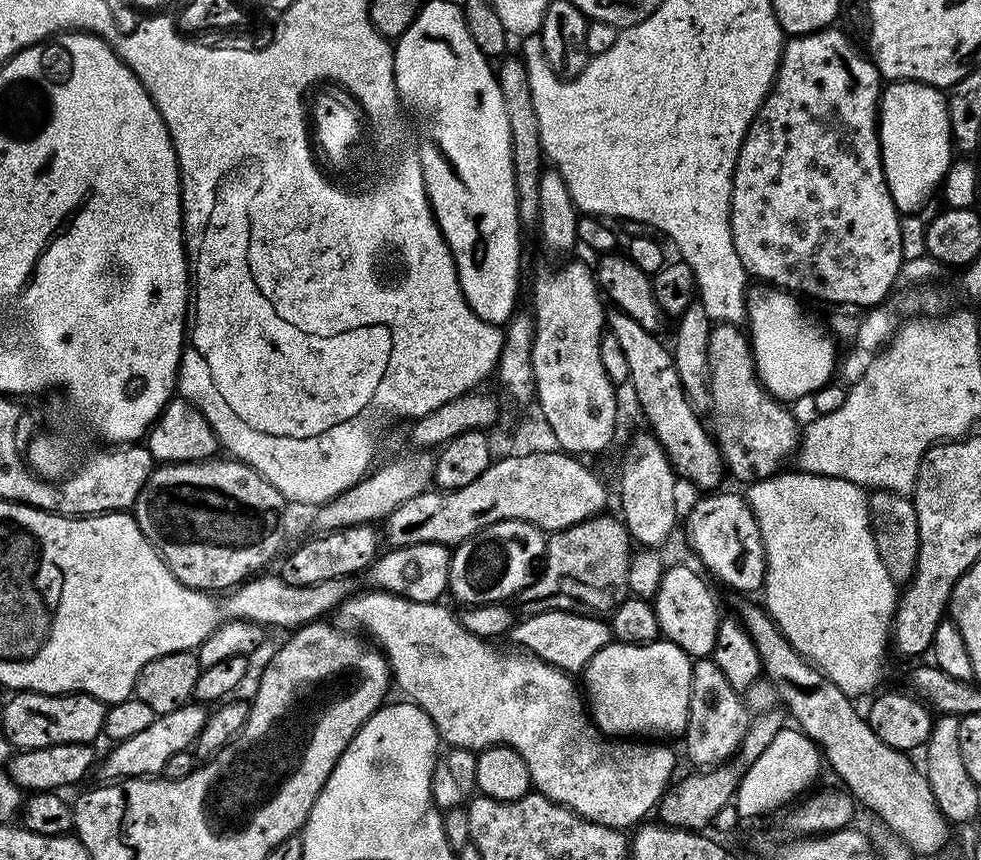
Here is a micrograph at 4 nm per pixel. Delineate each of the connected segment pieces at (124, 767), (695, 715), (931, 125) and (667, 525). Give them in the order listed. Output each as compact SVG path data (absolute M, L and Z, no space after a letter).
M189 702L184 704L178 710L174 710L174 714L166 714L165 716L157 716L156 721L152 723L146 730L134 734L134 738L129 740L121 740L115 745L116 748L108 757L103 757L102 768L104 764L105 777L108 778L156 778L161 775L168 761L173 754L179 752L187 752L195 745L196 740L200 737L200 732L204 729L204 723L208 721L208 712L205 705L200 702Z
M697 659L692 666L688 726L682 733L689 758L696 766L715 766L731 761L740 751L740 743L744 741L749 723L750 713L744 706L741 693L726 682L726 674L718 670L712 659Z
M914 80L892 82L883 89L878 113L878 131L880 133L880 157L884 163L884 177L888 183L890 194L894 198L894 206L901 214L916 212L932 196L932 191L939 189L948 173L948 167L954 159L954 145L948 102L945 93L928 84L917 84Z
M643 430L628 444L624 452L624 465L620 468L620 512L628 528L628 535L637 545L645 549L659 549L672 536L676 528L676 483L678 477L668 461L668 455L651 431Z

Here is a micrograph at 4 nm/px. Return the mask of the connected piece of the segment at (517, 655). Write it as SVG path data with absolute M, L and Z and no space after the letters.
M367 590L368 592L364 592L359 596L359 594L353 594L348 597L347 600L344 601L338 608L338 614L340 614L341 618L345 620L343 623L345 625L348 624L357 624L360 628L365 628L366 631L369 632L367 635L371 637L373 641L382 649L385 656L388 658L388 666L390 669L391 679L394 681L395 687L396 684L401 688L402 691L405 692L407 699L411 701L411 703L416 704L423 712L425 712L432 720L432 725L436 728L436 735L439 737L441 741L445 740L445 745L454 747L454 748L470 748L473 750L483 750L485 748L491 748L493 746L503 746L505 748L513 748L514 751L521 756L526 762L526 766L530 770L530 778L532 779L532 788L535 791L539 792L540 795L545 796L546 798L550 798L556 804L562 805L563 808L571 808L573 812L576 813L577 816L583 818L583 820L589 820L590 822L594 822L595 824L601 824L602 826L606 826L607 828L618 828L621 830L631 829L633 826L639 825L641 821L645 819L644 816L648 811L655 809L657 805L659 805L660 797L664 795L665 792L668 791L670 787L670 781L673 779L672 771L676 768L676 752L672 748L667 748L667 743L664 742L649 742L644 738L609 738L605 733L601 732L599 728L597 728L596 723L592 721L591 715L586 707L585 697L582 695L581 689L578 687L577 681L576 684L571 675L569 673L562 671L560 668L556 668L553 664L547 664L545 660L540 660L537 656L531 655L523 650L511 650L512 652L503 652L500 648L495 648L497 645L495 643L489 642L487 640L483 640L482 637L474 635L470 630L466 630L463 626L460 625L459 619L455 615L451 616L450 613L447 612L446 609L443 608L443 603L437 602L434 604L423 604L422 602L414 602L413 600L407 600L404 596L395 596L392 592L382 592L379 590Z

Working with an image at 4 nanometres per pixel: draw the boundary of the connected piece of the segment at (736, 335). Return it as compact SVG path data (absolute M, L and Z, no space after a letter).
M717 323L710 334L708 343L708 385L712 406L710 416L716 419L714 439L720 445L729 477L741 480L744 486L756 480L765 480L777 475L785 467L784 459L795 453L800 443L801 425L796 425L794 417L788 413L789 405L776 399L764 389L760 376L756 372L756 363L752 353L752 341L743 327L735 324Z

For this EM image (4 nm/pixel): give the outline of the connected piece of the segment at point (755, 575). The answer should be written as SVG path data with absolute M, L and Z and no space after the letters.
M720 490L703 496L686 520L688 538L705 568L724 585L738 592L761 591L767 572L764 539L747 499Z

